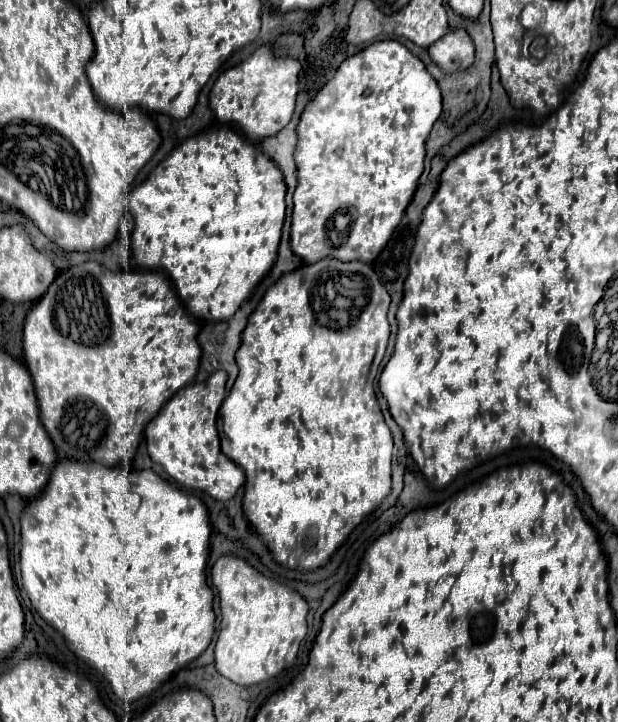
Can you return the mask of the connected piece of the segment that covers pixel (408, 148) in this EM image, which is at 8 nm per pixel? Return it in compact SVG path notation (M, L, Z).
M398 41L375 42L348 57L330 83L304 107L296 129L298 147L294 161L298 163L298 187L294 191L290 233L292 251L306 263L316 263L322 257L372 263L398 227L418 187L418 177L424 171L424 145L440 113L440 87L424 63Z

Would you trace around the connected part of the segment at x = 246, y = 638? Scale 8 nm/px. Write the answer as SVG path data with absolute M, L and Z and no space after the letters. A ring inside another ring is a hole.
M222 555L210 575L220 599L220 627L214 647L216 671L238 685L256 685L292 667L308 631L308 601L254 569L244 557Z

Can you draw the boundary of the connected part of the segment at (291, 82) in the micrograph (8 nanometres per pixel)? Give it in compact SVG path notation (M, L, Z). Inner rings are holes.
M264 45L264 47L256 49L250 57L246 57L238 67L224 71L216 79L216 83L210 91L210 107L214 109L214 113L220 121L236 123L248 139L262 141L264 137L278 133L290 121L290 117L294 113L296 93L298 93L298 73L300 73L300 63L294 57L278 57L274 53L272 45Z

